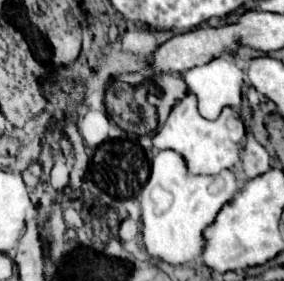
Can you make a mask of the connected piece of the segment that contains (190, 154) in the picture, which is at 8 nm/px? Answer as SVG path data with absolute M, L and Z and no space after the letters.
M188 91L184 99L172 107L166 123L152 135L152 147L158 151L172 149L180 153L192 175L214 175L222 169L236 171L240 163L240 143L246 137L244 121L232 107L224 107L218 119L208 121L198 113L196 105L196 97Z

